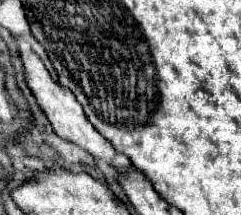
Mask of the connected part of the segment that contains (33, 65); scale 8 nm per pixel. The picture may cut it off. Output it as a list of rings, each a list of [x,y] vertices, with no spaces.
[[[25,34],[25,36],[17,36],[17,44],[19,44],[19,54],[21,54],[21,60],[23,60],[23,66],[25,66],[25,76],[27,76],[27,84],[31,88],[31,92],[35,94],[39,106],[43,108],[43,112],[47,114],[55,134],[59,134],[61,138],[81,146],[85,152],[89,152],[93,158],[99,158],[99,160],[105,160],[107,164],[111,164],[119,174],[123,172],[129,172],[131,170],[131,160],[125,156],[125,154],[119,154],[115,150],[111,150],[111,144],[95,130],[95,126],[87,120],[85,112],[83,112],[83,106],[77,102],[75,94],[67,88],[63,88],[59,82],[57,82],[57,72],[45,52],[45,48],[31,36],[31,34]]]

